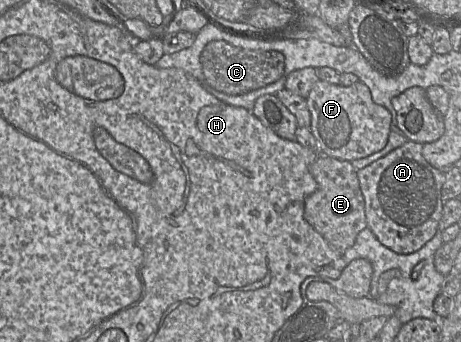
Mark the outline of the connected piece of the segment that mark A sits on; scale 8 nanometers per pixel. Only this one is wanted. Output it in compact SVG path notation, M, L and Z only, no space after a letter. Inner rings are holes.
M411 140L384 157L357 171L360 189L365 201L368 227L381 244L398 254L410 254L421 249L438 231L444 202L442 186L445 172L431 166L422 155L422 144Z

